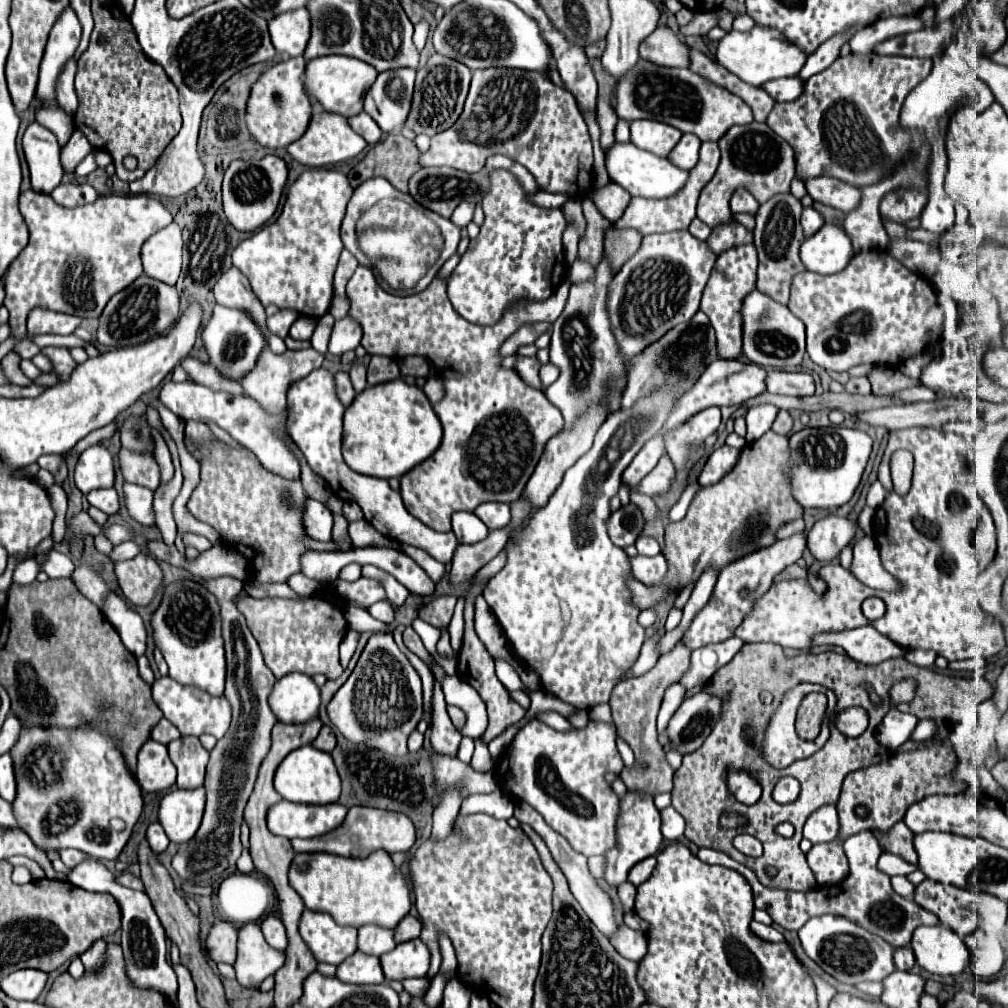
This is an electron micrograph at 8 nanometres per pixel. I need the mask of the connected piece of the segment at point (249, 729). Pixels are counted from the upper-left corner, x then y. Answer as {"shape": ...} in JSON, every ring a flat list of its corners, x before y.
{"shape":[[213,577,203,579,201,585,217,597,221,607,221,627,227,657,225,697,233,705,233,721,227,737,219,739,215,749,211,751,211,761,203,785,207,789,205,819,197,835,191,841,181,843,179,851,173,857,173,869,177,871,177,875,185,881,195,881,195,885,203,885,211,879,221,877,221,873,235,865,235,861,239,859,239,827,243,821,243,807,253,791,257,771,271,749,271,729,277,723,269,707,269,695,277,679,267,669,261,649,245,623,245,617,235,605,235,597,243,591,243,583,233,577]]}

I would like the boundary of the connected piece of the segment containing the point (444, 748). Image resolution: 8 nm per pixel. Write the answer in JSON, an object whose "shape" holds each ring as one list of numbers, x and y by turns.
{"shape":[[435,681,435,693,433,693,433,733,431,733,431,743,433,749,439,751,441,755,455,757,459,751,463,735,455,729,451,723,447,711,445,711,445,699,439,683]]}

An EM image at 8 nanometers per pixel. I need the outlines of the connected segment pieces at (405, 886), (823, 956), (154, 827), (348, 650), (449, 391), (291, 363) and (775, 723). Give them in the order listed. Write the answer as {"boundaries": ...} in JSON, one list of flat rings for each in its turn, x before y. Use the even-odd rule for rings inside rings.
{"boundaries":[[[383,849,365,859,339,857,331,853,299,853,291,863,289,883,301,895,307,909,329,913,339,925,361,927,377,923,395,929,413,905,409,875,395,867,391,855]],[[821,915,809,919,799,929,799,939,805,953,841,983,857,985,861,981,883,981,893,973,893,947,841,915]],[[159,823,149,825,147,841,149,841,149,845,151,845,151,849,155,853,163,853,167,849,167,845,169,845,169,839,167,839,167,835,165,835,165,831,163,831,163,827]],[[352,629,347,630,347,633,341,642,341,665,343,665,343,667,347,667,349,659,353,657,353,653,355,653,355,647,357,647,359,637,359,632]],[[359,265,353,277,347,283,347,297,351,301,349,305,349,317,357,321,363,329,363,341,361,345,367,349,369,355,385,355,391,359,401,359,407,355,419,355,433,363,439,377,445,385,445,395,439,403,433,405,437,417,443,425,443,441,439,449,423,461,423,465,417,465,407,473,407,477,401,477,401,497,411,515,415,515,419,521,423,521,427,527,435,531,451,531,451,513,455,511,475,511,477,505,485,501,501,501,501,503,513,503,519,499,519,493,523,493,523,485,529,481,539,457,545,451,547,441,561,431,563,417,561,411,549,403,545,393,541,389,535,389,527,385,521,375,515,369,503,369,499,355,499,347,523,325,527,323,553,323,567,301,569,291,569,279,565,279,551,297,543,301,531,301,521,299,511,303,503,317,489,327,473,325,459,317,455,313,449,297,447,297,447,279,441,279,439,275,431,281,431,285,415,295,399,297,391,295,381,289,377,283,371,267]],[[267,347,267,349,261,351,261,355,259,355,255,367,253,367,249,373,245,373,245,375,239,379,239,383,241,383,241,387,245,389,245,393,251,395,251,397,255,397,267,411,279,413,279,409,285,409,289,387,291,387,295,381,299,381,301,377,307,377,313,369,319,369,321,363,323,363,323,355,319,355,313,347,311,347,311,349,303,349,303,351,289,351,289,349,287,349,287,351,281,353,281,355,271,353,271,349]],[[803,683,803,685,797,685,795,689,791,689,791,693,785,695,785,701,779,705,779,709,775,711,775,717,771,719,771,725,767,727,767,737,765,737,765,743,763,743,763,755,765,759,773,765,773,767,789,767,791,763,799,761,799,759,807,759,811,757,813,753,819,751,819,747,829,739,829,729,831,729,831,723,835,719,835,707,837,707,837,697,833,691,825,689,823,685,811,685,811,683],[811,691,819,691,819,693,825,693,827,699,829,699,829,705,827,705,827,712,819,733,819,737,815,741,805,741,797,735,797,729,795,729,795,719,797,719,797,709,801,705,801,701,805,699,805,695,809,695]]]}

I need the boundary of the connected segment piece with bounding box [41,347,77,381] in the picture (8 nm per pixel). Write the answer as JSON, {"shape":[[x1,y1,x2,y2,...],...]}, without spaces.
{"shape":[[43,347,41,353,47,355,47,357,53,361,55,371,61,375,63,381,71,375,71,371,73,371,75,365,77,365,77,363,73,361,73,357,71,357,71,353,69,353,67,347]]}

